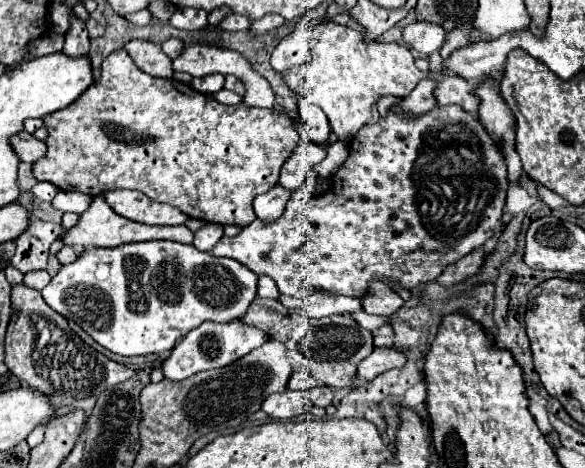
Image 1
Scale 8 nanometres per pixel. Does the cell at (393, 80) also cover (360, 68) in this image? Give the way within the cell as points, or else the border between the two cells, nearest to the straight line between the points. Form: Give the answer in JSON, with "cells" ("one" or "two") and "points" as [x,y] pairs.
{"cells":"one","points":[[377,76]]}

